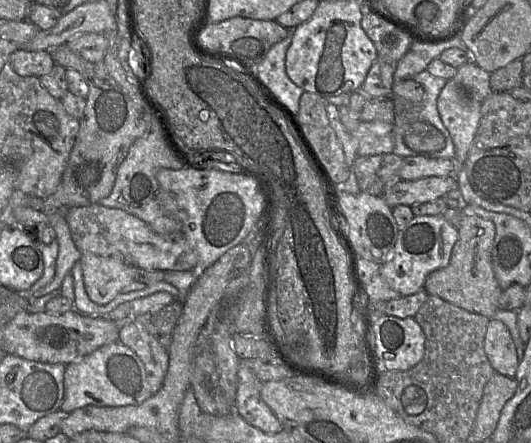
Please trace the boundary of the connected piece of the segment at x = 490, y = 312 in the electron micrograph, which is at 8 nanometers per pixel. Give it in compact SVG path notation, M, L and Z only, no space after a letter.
M463 214L449 264L432 271L425 280L424 289L428 295L438 296L469 312L492 318L498 310L502 292L492 267L495 234L496 228L492 221L477 215Z

